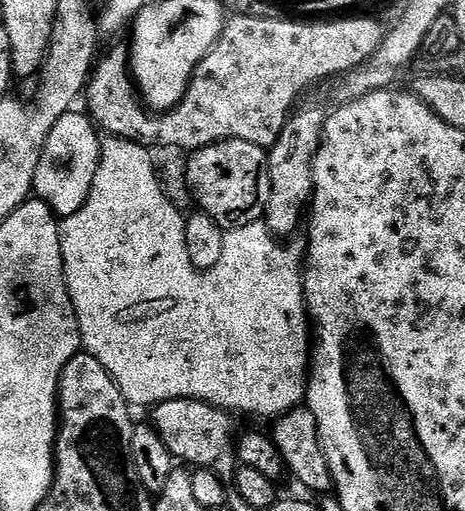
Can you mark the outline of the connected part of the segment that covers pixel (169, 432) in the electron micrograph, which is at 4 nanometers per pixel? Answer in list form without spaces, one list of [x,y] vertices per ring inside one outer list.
[[[182,398],[181,400],[165,400],[158,402],[150,411],[150,425],[154,427],[156,433],[159,434],[161,440],[165,442],[165,448],[169,448],[172,459],[179,458],[191,468],[201,470],[211,470],[225,484],[230,483],[235,477],[237,469],[237,459],[235,457],[235,439],[237,437],[237,429],[231,421],[232,415],[226,410],[219,410],[216,406],[210,406],[207,402],[201,400],[189,400]]]

